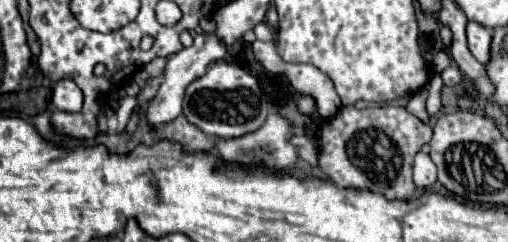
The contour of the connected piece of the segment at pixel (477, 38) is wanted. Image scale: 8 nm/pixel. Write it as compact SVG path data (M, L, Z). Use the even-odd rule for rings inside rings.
M469 22L467 24L467 40L469 40L469 50L471 54L487 66L491 60L491 30L483 28L481 24Z

